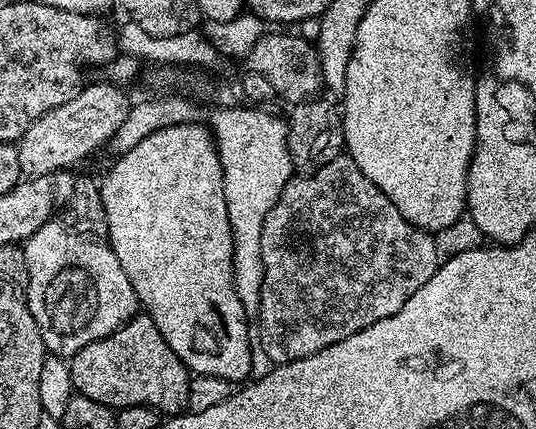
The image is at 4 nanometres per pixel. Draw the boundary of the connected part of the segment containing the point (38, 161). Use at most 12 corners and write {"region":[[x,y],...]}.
{"region":[[86,84],[18,141],[24,176],[58,173],[108,144],[131,99]]}

